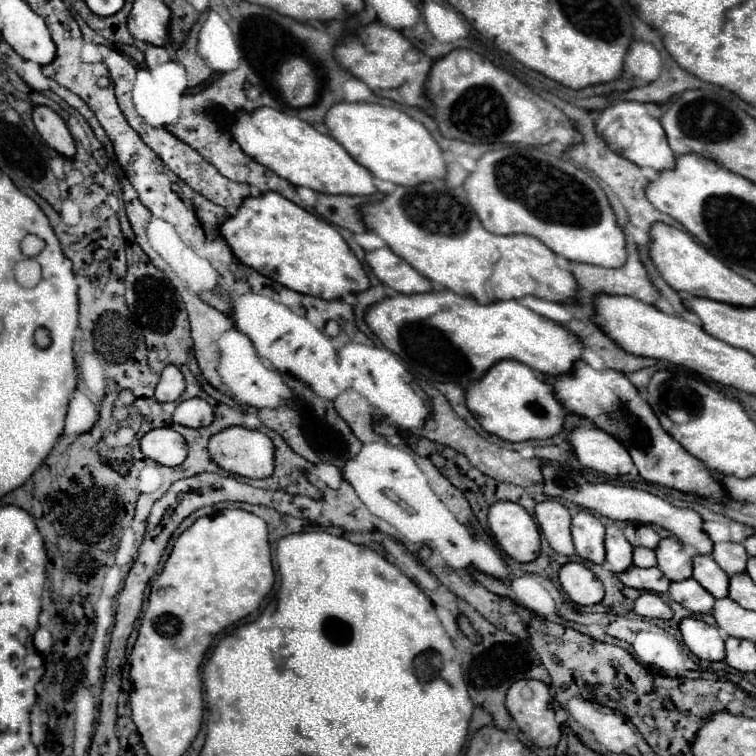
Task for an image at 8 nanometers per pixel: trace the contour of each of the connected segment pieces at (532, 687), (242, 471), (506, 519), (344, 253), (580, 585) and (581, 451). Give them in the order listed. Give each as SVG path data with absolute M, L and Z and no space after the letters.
M540 680L514 682L506 694L506 708L518 728L540 748L556 746L560 740L560 726L554 720L550 706L552 696L548 686Z
M230 426L210 438L208 452L212 454L212 460L230 474L246 478L270 478L274 474L274 444L260 430Z
M496 502L488 512L488 528L500 548L516 562L532 562L540 554L540 534L532 516L516 502Z
M282 194L248 196L238 208L238 214L220 226L220 232L240 262L300 294L338 300L344 294L358 294L370 288L362 264L342 240L340 232Z
M578 562L564 564L558 572L558 580L562 590L576 604L590 606L590 604L598 604L604 598L602 582L584 564L578 564Z
M576 428L568 442L572 444L582 466L604 472L608 476L622 476L634 468L626 446L598 428Z

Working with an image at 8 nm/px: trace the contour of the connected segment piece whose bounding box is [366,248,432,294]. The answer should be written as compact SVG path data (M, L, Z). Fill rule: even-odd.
M390 248L366 252L366 262L372 268L372 272L394 292L400 292L400 294L432 292L430 280L424 278L406 260L396 256Z

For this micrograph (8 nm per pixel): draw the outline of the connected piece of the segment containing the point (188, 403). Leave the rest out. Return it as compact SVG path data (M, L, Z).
M190 398L190 400L184 400L176 406L174 422L188 426L188 428L210 426L214 422L214 410L206 400Z

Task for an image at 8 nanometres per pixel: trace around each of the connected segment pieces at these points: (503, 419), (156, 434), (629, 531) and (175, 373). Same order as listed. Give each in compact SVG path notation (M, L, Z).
M500 360L480 382L474 382L466 390L468 408L476 414L480 426L496 434L502 440L524 442L524 440L546 440L556 436L564 428L564 406L554 396L552 384L536 370L514 360Z
M154 428L140 440L144 456L164 466L178 466L186 460L188 449L184 438L172 428Z
M628 524L624 528L624 536L632 546L656 548L660 542L660 536L652 530L652 526L646 526L646 524Z
M166 366L160 382L156 386L156 400L158 402L174 402L184 392L184 376L176 366Z

